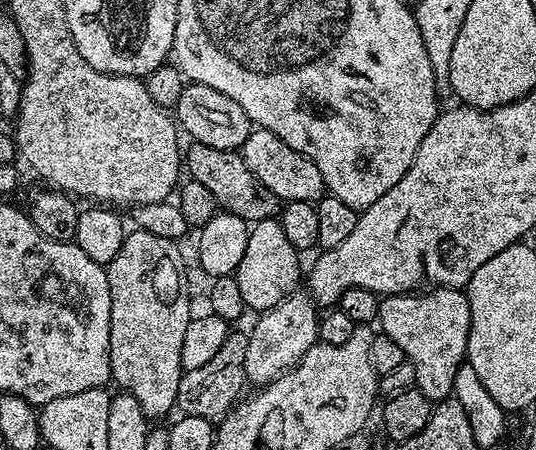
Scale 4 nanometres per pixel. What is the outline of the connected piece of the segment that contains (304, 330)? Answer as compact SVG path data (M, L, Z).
M295 291L274 309L263 312L249 330L244 375L249 384L264 386L291 370L319 338L319 314L310 295Z

